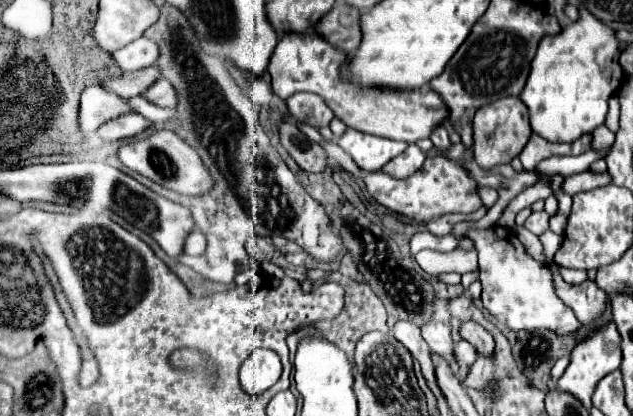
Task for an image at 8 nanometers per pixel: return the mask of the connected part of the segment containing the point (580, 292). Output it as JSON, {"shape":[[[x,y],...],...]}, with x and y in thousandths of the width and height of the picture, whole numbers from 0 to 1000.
{"shape":[[[874,632],[870,651],[877,651],[877,690],[883,714],[889,714],[889,724],[896,724],[896,733],[908,748],[912,767],[934,786],[956,748],[959,733],[959,709],[953,700],[943,695],[940,675],[924,675],[918,685],[899,685],[886,671],[883,661],[883,642]]]}

